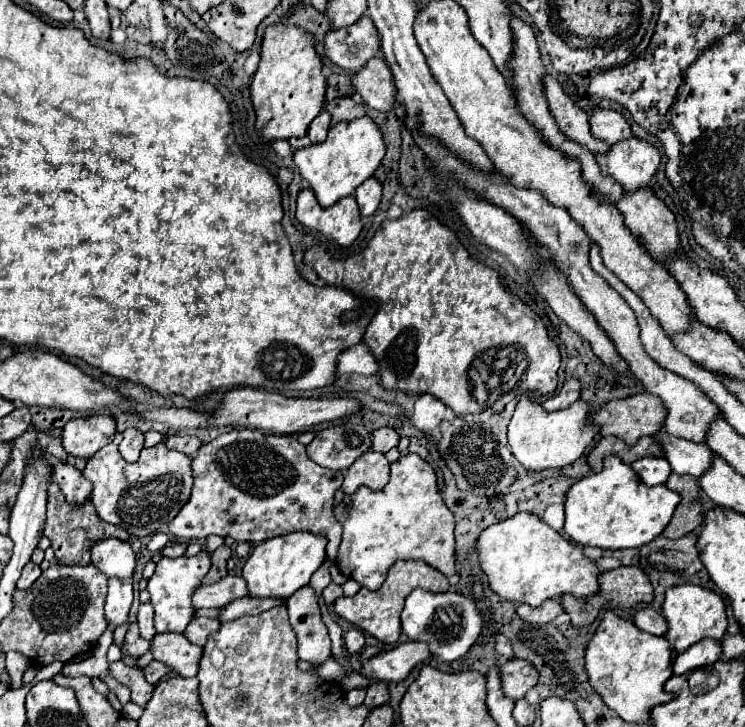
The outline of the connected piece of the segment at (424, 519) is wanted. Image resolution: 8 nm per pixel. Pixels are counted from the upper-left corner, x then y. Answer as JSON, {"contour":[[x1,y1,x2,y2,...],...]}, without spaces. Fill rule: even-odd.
{"contour":[[405,454,397,462,391,462,389,482,381,490,371,490,367,486,361,486,353,496,347,494,339,504,333,506,335,516,345,516,343,508,347,504,351,506,351,514,347,520,343,520,343,536,341,536,339,552,335,558,335,564,343,576,359,582,361,586,365,586,369,590,377,590,387,576,389,566,395,564,397,560,423,560,429,566,443,572,445,576,455,572,455,554,453,554,453,550,455,550,455,538,453,538,455,520,453,520,453,514,447,508,445,500,439,494,433,468,421,456]]}

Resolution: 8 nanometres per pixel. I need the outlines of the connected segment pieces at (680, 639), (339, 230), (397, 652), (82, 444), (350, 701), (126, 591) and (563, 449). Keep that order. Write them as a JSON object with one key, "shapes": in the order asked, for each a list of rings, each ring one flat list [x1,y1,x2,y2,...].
{"shapes":[[[681,584,673,586,665,594,665,602,661,608,661,614,667,622,667,642,673,646,677,654,685,652,689,646,693,646,699,640,711,638,711,640,721,640,725,630,727,630,727,616,725,616,725,604,719,594,713,590,707,590,703,586,693,586,693,584]],[[301,190,297,198,297,220,311,230,331,236,339,246,351,246,363,228,353,196,339,200,331,208,321,208,311,190]],[[405,642,397,644,391,650,379,652,361,666,361,674,369,680,383,682,401,682,407,674,425,658,429,658,427,644,423,642]],[[109,414,79,416,63,428,63,448,73,458,91,458,115,438,115,420]],[[352,689,351,691,347,692,344,697,345,701,351,707,359,706,364,702,366,696,366,689]],[[109,580,109,592,105,600,105,618,109,628,117,628,121,624,127,624,127,614,133,600,133,588,131,580]],[[569,378,557,394,553,394,551,398,547,398,543,402,543,408,547,412,533,398,521,396,521,400,519,400,519,404,515,408,515,414,513,414,511,422,509,422,507,438,509,438,509,446,511,446,513,456,517,458,517,462,523,468,527,468,531,472,541,472,541,470,569,466,585,452,585,448,597,436,599,426,585,424,585,418,589,416,589,406,585,402,577,400,579,390,581,390,579,380]]]}

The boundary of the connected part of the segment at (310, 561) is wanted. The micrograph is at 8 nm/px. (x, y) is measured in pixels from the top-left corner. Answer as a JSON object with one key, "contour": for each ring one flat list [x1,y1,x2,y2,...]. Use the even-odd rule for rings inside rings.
{"contour":[[291,532,271,540,261,542,253,548,251,556,247,558,241,576,247,582,247,592,251,598,289,598,301,586,307,586,313,572,321,566,325,558,325,544,321,536,309,532]]}

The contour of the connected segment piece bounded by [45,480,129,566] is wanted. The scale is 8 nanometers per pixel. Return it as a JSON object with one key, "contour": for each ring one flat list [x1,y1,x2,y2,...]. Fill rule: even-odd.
{"contour":[[49,480,47,484,47,524,45,524,45,536,51,540,51,546,55,550,55,558,59,564,65,566,85,566,91,564,91,548,101,542,103,538,119,538,123,542,129,542,129,534,113,524,107,524,101,520,87,498,83,504,67,504,65,496,57,490,57,484]]}

